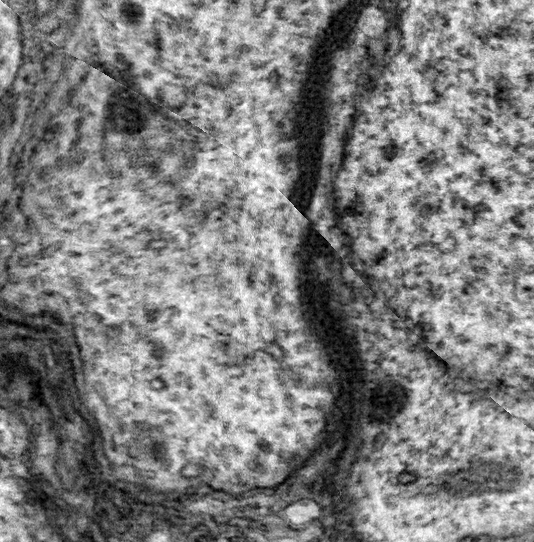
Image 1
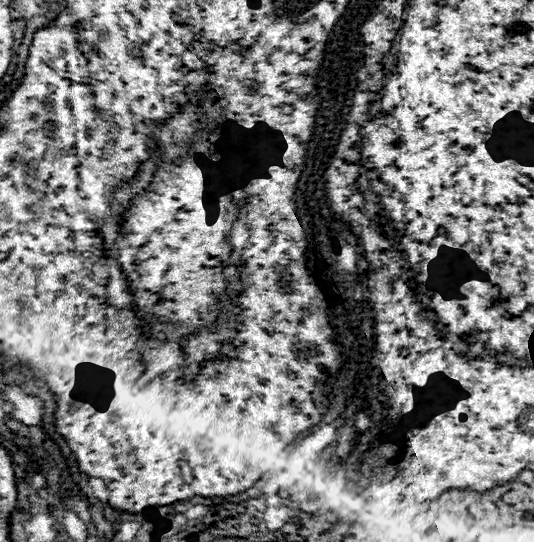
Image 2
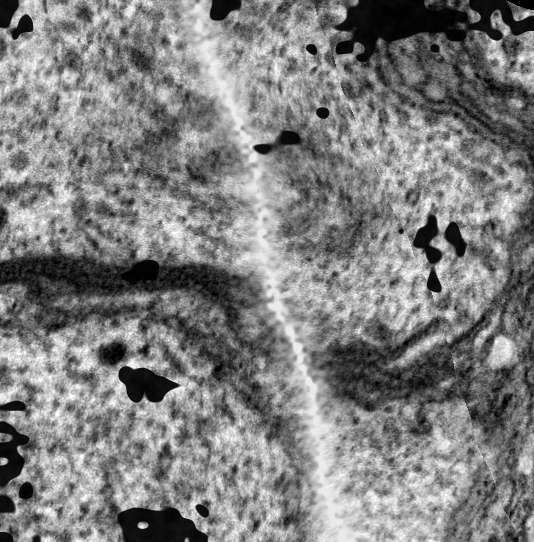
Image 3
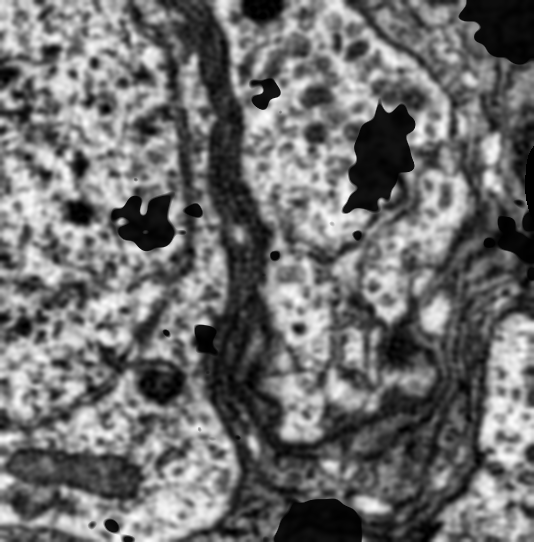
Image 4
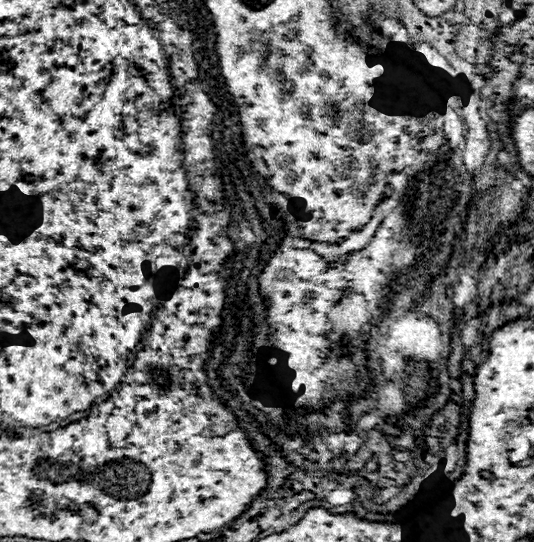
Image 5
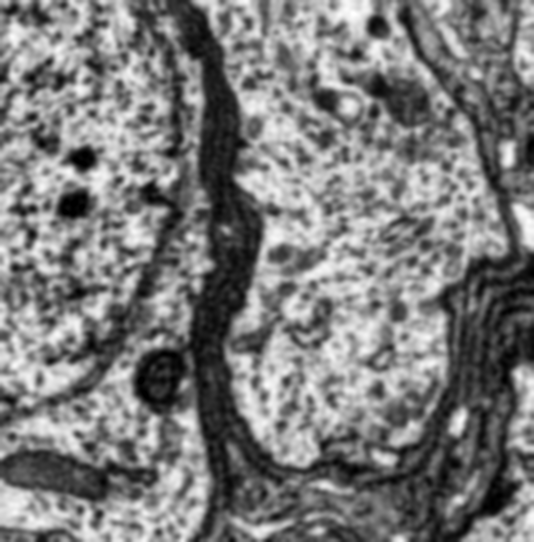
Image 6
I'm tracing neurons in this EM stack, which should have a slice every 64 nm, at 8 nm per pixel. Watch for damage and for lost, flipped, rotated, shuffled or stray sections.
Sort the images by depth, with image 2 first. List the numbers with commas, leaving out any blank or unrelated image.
2, 3, 1, 6, 4, 5

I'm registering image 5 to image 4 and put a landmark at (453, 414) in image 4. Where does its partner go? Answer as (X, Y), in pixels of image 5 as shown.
(453, 426)

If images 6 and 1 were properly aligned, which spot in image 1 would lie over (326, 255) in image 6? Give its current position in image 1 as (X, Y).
(232, 263)

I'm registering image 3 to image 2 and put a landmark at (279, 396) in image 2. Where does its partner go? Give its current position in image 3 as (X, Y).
(384, 315)

